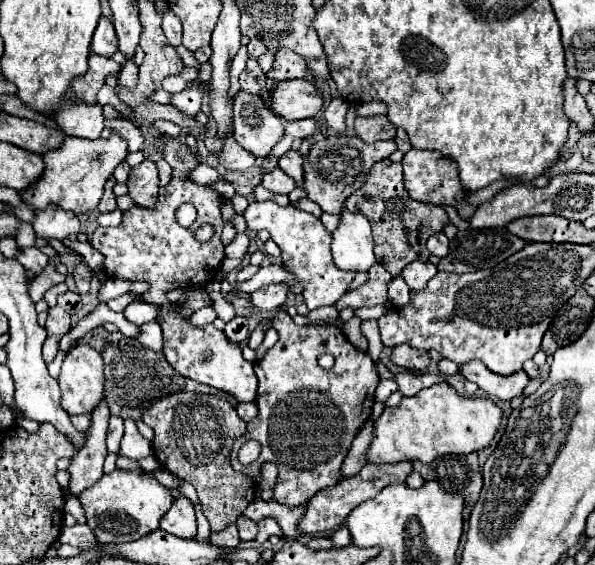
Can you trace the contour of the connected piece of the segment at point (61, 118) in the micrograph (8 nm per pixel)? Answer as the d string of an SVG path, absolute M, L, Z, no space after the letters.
M88 104L60 106L60 110L56 110L56 114L50 114L50 118L58 124L58 128L66 136L96 140L104 130L102 106L88 106Z

